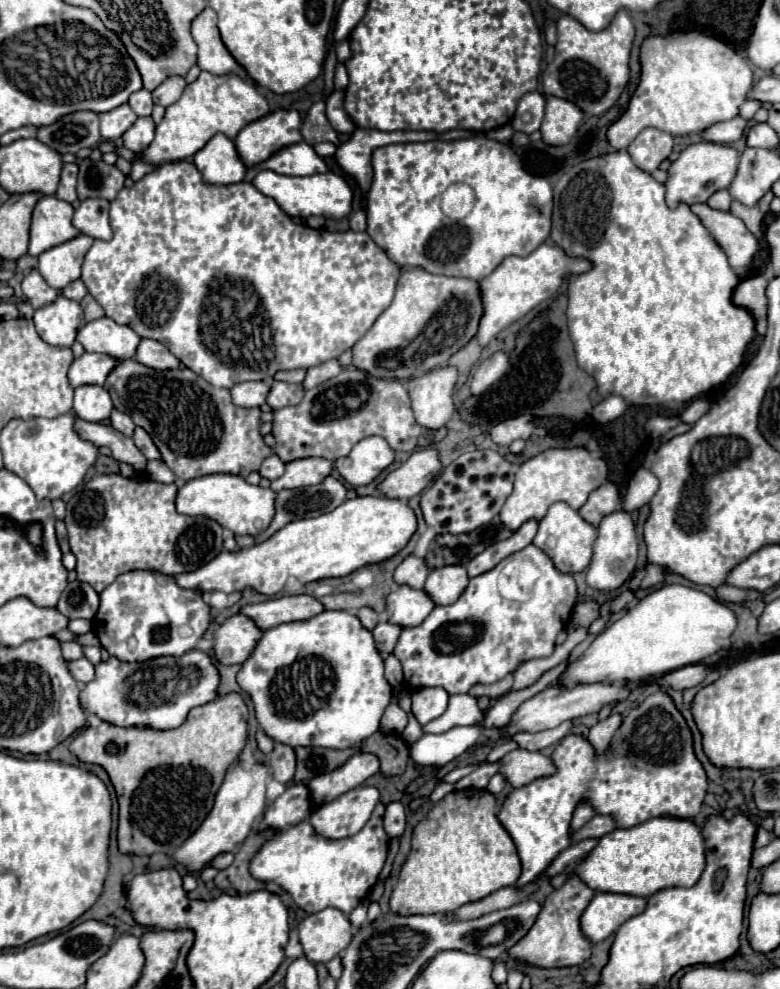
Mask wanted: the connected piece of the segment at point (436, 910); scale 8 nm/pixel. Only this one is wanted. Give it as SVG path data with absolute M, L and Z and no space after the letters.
M475 788L449 792L437 804L433 804L429 814L415 826L415 830L419 828L423 832L413 832L411 836L411 852L399 872L397 886L391 892L391 912L401 916L447 914L467 902L477 902L489 896L491 892L501 890L505 886L513 886L517 882L517 878L521 876L521 862L511 836L505 832L505 828L495 816L495 806L497 804L493 794Z

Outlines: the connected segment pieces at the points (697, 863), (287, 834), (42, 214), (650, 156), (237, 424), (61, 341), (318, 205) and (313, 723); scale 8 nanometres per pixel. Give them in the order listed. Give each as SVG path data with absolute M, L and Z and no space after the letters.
M651 818L647 822L641 822L633 828L615 828L613 832L605 834L597 846L573 868L573 872L563 874L563 880L577 874L579 880L583 880L591 890L595 892L613 892L613 894L631 894L631 896L651 896L657 890L669 888L669 886L693 886L701 872L705 868L705 844L701 836L701 828L697 828L691 820L679 820L679 818Z
M377 804L369 822L349 838L329 840L319 836L313 826L305 820L279 830L269 838L259 852L251 858L249 870L253 878L263 882L275 882L291 894L293 902L309 912L321 912L325 908L337 908L345 916L353 912L361 902L367 900L369 890L377 882L377 876L385 864L389 838L383 830L385 804Z
M43 196L33 210L29 254L39 256L41 252L75 238L79 232L71 224L71 218L73 206L69 202L55 196Z
M645 128L629 146L627 152L635 166L645 172L653 172L673 150L673 136L655 128Z
M125 360L119 362L103 382L103 388L111 394L113 406L133 418L137 426L141 426L159 448L163 462L169 466L169 470L183 482L189 482L199 476L207 474L235 474L241 478L247 478L251 472L257 472L261 462L273 454L271 448L265 446L263 436L259 434L259 408L239 408L231 402L229 390L221 390L205 382L199 374L195 374L189 368L177 368L177 370L153 370L137 360Z
M61 294L53 304L39 308L33 314L33 322L39 336L57 348L71 348L79 328L85 324L81 306Z
M261 170L255 180L253 186L273 198L285 214L289 214L291 218L309 218L309 216L323 216L323 218L347 218L353 210L353 190L349 186L349 182L335 174L335 172L325 172L325 174L313 174L313 176L285 176L285 174L275 174L271 170Z
M323 610L321 614L305 620L305 622L285 622L281 626L273 626L273 630L263 630L261 638L257 640L257 646L253 648L253 654L241 664L241 670L237 672L237 684L249 692L253 704L255 704L255 716L257 716L257 722L259 726L263 728L263 732L273 738L275 742L281 742L281 744L287 744L287 746L321 746L321 748L335 748L335 750L343 750L343 748L351 748L353 744L369 738L371 734L375 734L379 730L379 722L381 722L381 716L385 712L385 708L391 704L391 686L389 682L385 680L383 676L383 658L373 642L373 636L369 630L365 630L359 622L359 618L351 612L345 612L345 610Z

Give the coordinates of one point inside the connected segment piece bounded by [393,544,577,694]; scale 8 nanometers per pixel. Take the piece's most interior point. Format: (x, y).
(511, 614)

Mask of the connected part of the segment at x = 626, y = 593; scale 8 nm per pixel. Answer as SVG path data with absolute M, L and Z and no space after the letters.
M621 590L621 594L617 598L613 598L613 606L609 606L611 614L617 614L619 610L627 608L627 604L635 600L635 590Z

